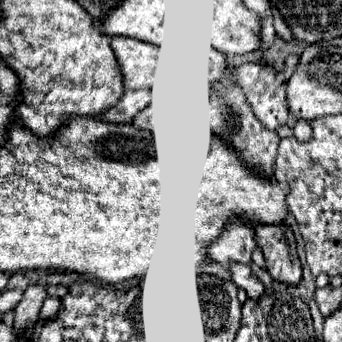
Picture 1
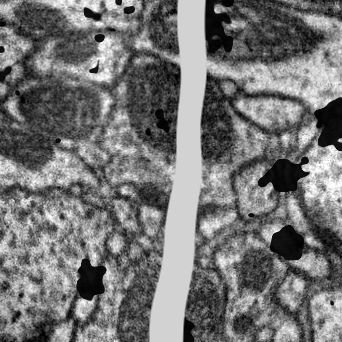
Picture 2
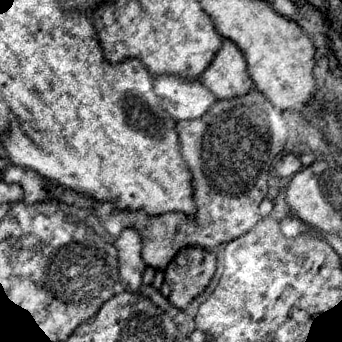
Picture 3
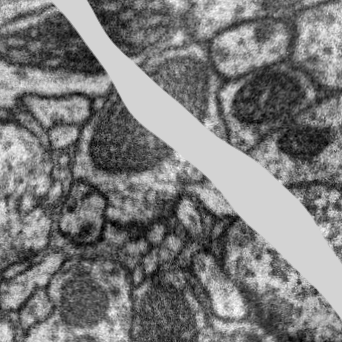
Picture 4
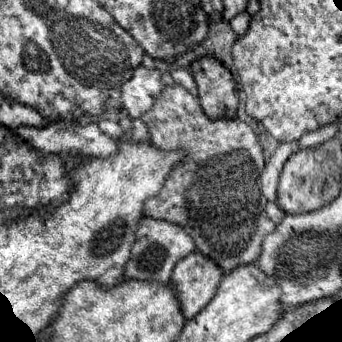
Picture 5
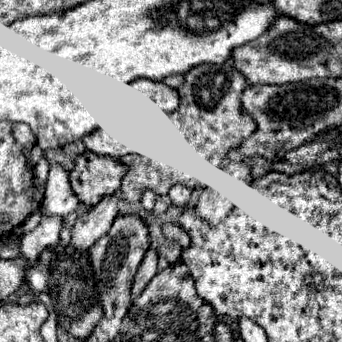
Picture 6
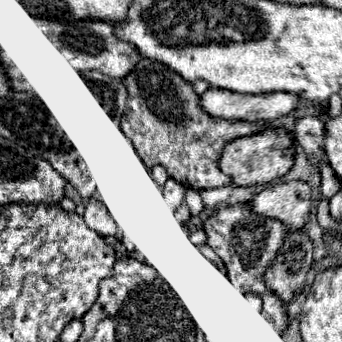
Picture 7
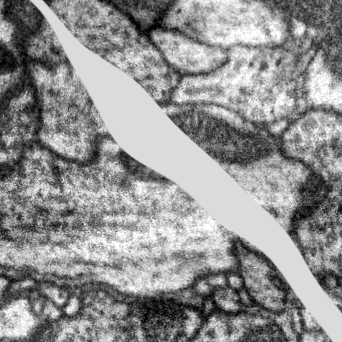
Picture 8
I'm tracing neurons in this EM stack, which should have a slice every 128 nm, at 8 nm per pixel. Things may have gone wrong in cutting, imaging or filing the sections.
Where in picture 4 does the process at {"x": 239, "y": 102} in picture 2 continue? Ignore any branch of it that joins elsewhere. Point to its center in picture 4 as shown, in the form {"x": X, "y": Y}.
{"x": 74, "y": 111}

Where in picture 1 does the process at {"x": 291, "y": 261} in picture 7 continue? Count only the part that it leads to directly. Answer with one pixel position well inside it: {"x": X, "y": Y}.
{"x": 329, "y": 299}

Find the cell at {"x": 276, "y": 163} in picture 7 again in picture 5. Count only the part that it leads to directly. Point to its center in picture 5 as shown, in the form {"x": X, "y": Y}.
{"x": 219, "y": 93}

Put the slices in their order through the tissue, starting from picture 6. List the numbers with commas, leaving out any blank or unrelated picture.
6, 7, 2, 4, 5, 3, 1, 8

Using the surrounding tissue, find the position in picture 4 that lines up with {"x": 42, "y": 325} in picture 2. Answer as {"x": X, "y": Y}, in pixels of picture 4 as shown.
{"x": 285, "y": 338}

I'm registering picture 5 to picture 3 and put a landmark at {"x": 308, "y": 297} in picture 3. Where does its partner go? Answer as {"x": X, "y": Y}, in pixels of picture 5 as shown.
{"x": 326, "y": 71}

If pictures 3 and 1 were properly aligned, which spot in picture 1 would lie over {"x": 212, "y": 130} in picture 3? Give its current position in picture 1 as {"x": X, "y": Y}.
{"x": 144, "y": 115}

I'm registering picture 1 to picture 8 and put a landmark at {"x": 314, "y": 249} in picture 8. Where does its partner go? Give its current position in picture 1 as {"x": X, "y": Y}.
{"x": 324, "y": 255}

